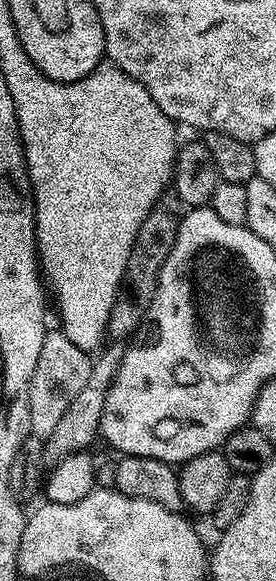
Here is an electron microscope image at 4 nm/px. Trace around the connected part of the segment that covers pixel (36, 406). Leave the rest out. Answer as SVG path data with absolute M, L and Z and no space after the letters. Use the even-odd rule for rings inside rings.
M48 329L43 336L41 352L38 354L37 366L34 367L30 382L30 433L32 435L45 440L55 430L57 422L61 420L73 398L80 393L81 384L89 380L92 363L90 355L74 346L73 342L65 337L62 329Z

